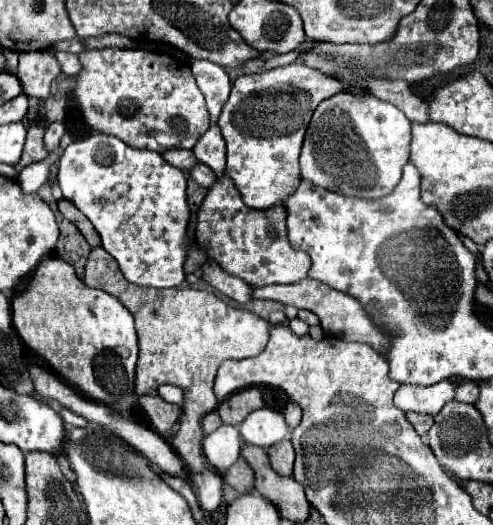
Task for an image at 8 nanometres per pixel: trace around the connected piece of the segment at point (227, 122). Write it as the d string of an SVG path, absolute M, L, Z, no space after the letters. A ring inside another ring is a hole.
M300 62L264 70L260 74L240 76L234 82L230 100L218 120L228 148L224 174L234 178L236 188L250 208L266 210L278 202L286 202L286 198L296 190L302 180L298 156L310 118L322 100L344 90L368 94L368 90L358 84L346 84L340 78Z

